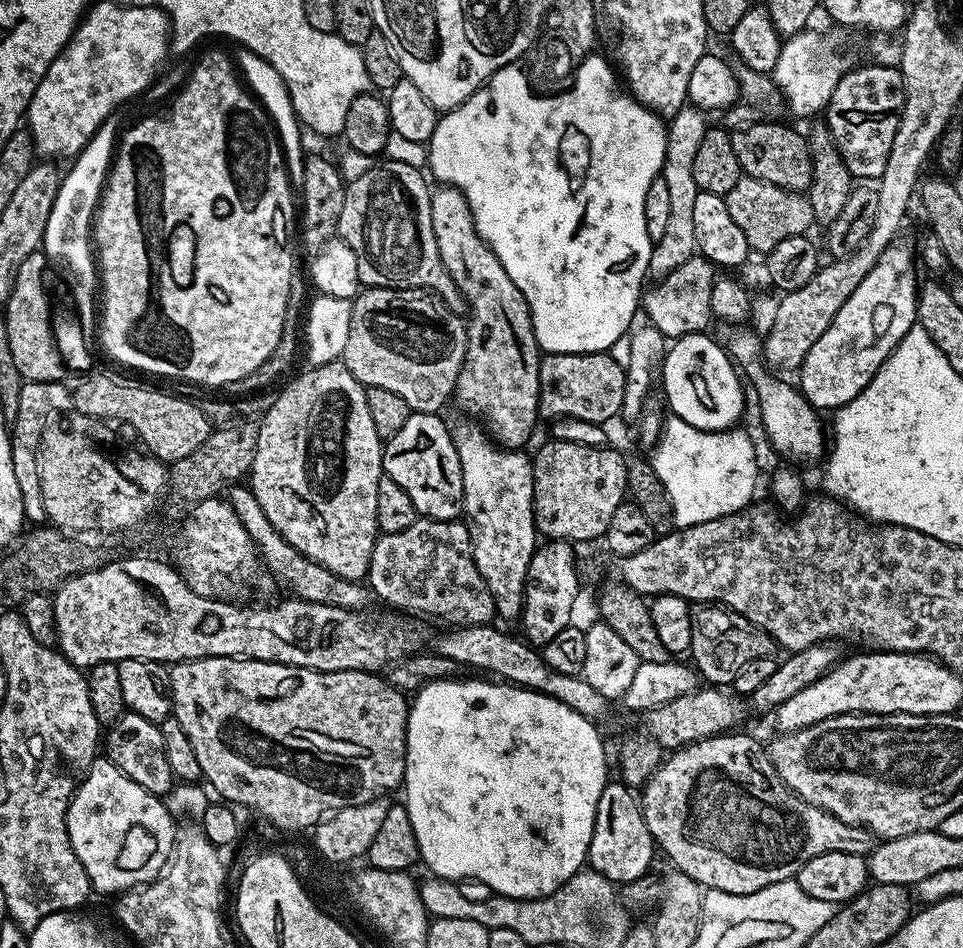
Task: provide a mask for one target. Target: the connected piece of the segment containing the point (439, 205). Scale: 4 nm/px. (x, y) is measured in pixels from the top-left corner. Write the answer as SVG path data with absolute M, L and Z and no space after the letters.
M436 186L431 189L431 194L430 222L434 222L434 238L438 238L438 254L442 254L442 266L450 270L450 278L454 278L468 304L468 341L466 358L462 362L462 370L456 383L458 400L460 396L462 407L484 416L483 423L497 445L509 450L523 449L523 444L531 438L532 431L536 428L536 420L540 416L538 370L542 359L528 303L518 286L512 284L510 274L506 274L506 266L498 262L494 250L490 250L490 246L478 234L474 226L474 214L470 214L470 202L466 202L462 190L451 186Z

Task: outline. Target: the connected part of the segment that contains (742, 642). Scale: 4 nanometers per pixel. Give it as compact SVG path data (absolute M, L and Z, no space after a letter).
M696 604L690 614L691 663L709 685L728 686L732 679L754 658L775 657L778 645L772 635L750 622L742 614L719 604Z

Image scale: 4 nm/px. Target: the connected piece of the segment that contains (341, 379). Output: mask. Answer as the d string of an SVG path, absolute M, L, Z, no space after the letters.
M342 362L309 367L309 372L296 376L276 396L276 401L268 408L264 420L259 421L258 444L254 452L254 460L250 471L250 487L261 506L263 514L270 520L274 530L284 536L285 541L314 563L321 564L326 570L344 579L363 581L368 575L370 554L376 545L378 529L378 482L384 475L384 444L378 430L374 430L374 418L370 418L370 406L366 406L365 385L358 383Z

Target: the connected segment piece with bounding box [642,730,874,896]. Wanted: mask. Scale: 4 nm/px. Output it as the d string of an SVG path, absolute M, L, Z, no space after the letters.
M733 730L727 734L711 736L705 740L698 740L694 744L686 744L683 748L677 748L665 759L659 770L648 779L647 784L642 789L642 807L644 810L644 821L650 830L656 847L661 853L664 852L672 859L671 867L680 872L685 872L690 878L697 881L705 889L713 888L726 894L754 894L771 884L777 884L783 880L790 880L796 877L810 862L810 858L818 858L818 854L827 852L845 852L855 856L867 857L874 847L874 837L867 828L859 828L853 824L842 822L834 814L806 802L795 794L780 781L780 776L776 773L776 768L772 765L772 759L768 757L767 751L752 736L740 732L744 730Z

